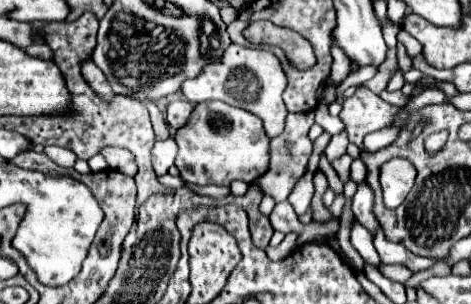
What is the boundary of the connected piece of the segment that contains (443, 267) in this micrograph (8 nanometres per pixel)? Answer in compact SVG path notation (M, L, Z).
M443 260L443 262L437 262L437 264L433 264L431 268L419 272L419 274L413 274L413 278L407 282L407 286L417 286L417 282L423 280L423 278L429 278L429 276L445 276L445 274L449 274L449 272L451 272L451 264Z

